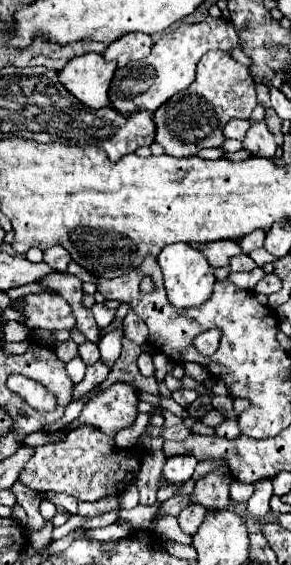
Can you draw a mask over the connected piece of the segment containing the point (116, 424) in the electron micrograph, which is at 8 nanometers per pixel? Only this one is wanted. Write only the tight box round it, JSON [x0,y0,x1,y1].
[68,384,138,434]

